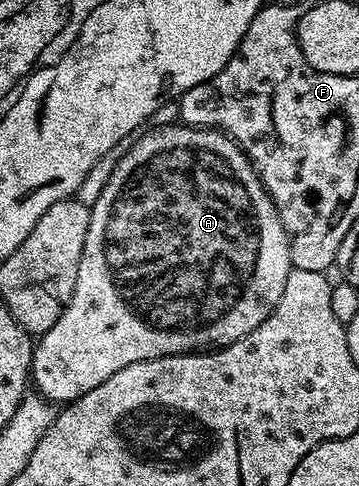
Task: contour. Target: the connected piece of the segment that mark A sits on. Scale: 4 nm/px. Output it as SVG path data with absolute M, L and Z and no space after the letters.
M175 123L162 125L158 129L147 128L138 139L131 149L123 152L120 163L116 163L116 171L112 171L112 175L108 175L108 183L104 183L104 191L100 191L96 203L90 206L88 235L84 235L84 251L80 255L80 271L76 271L76 291L72 291L72 299L64 307L60 319L56 319L56 323L52 323L52 327L37 338L34 346L34 358L30 364L32 385L51 403L69 403L80 399L80 395L88 395L92 387L100 387L104 379L112 379L116 371L144 359L213 351L221 349L223 345L231 345L236 339L244 339L244 335L256 331L256 327L260 327L260 323L272 315L276 303L280 303L280 295L284 295L284 283L288 283L292 268L290 240L246 152L231 137L217 129L197 129Z

